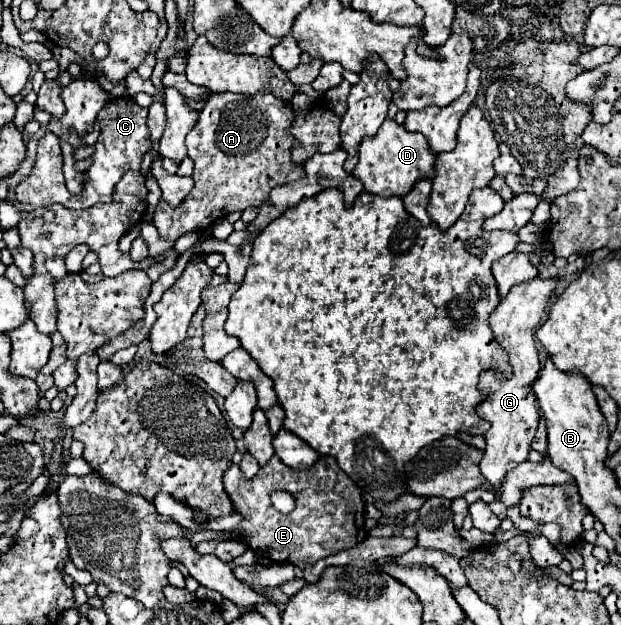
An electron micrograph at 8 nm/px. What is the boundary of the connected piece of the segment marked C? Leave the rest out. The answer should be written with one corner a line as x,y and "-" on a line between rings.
117,97
101,113
97,115
97,121
101,125
101,135
95,143
95,151
89,157
91,167
85,171
85,185
83,185
83,201
89,203
89,207
97,203
109,203
113,195
113,187
121,179
121,173
129,169
139,169
141,157
149,151
149,131
147,131
147,109
139,107
133,97

